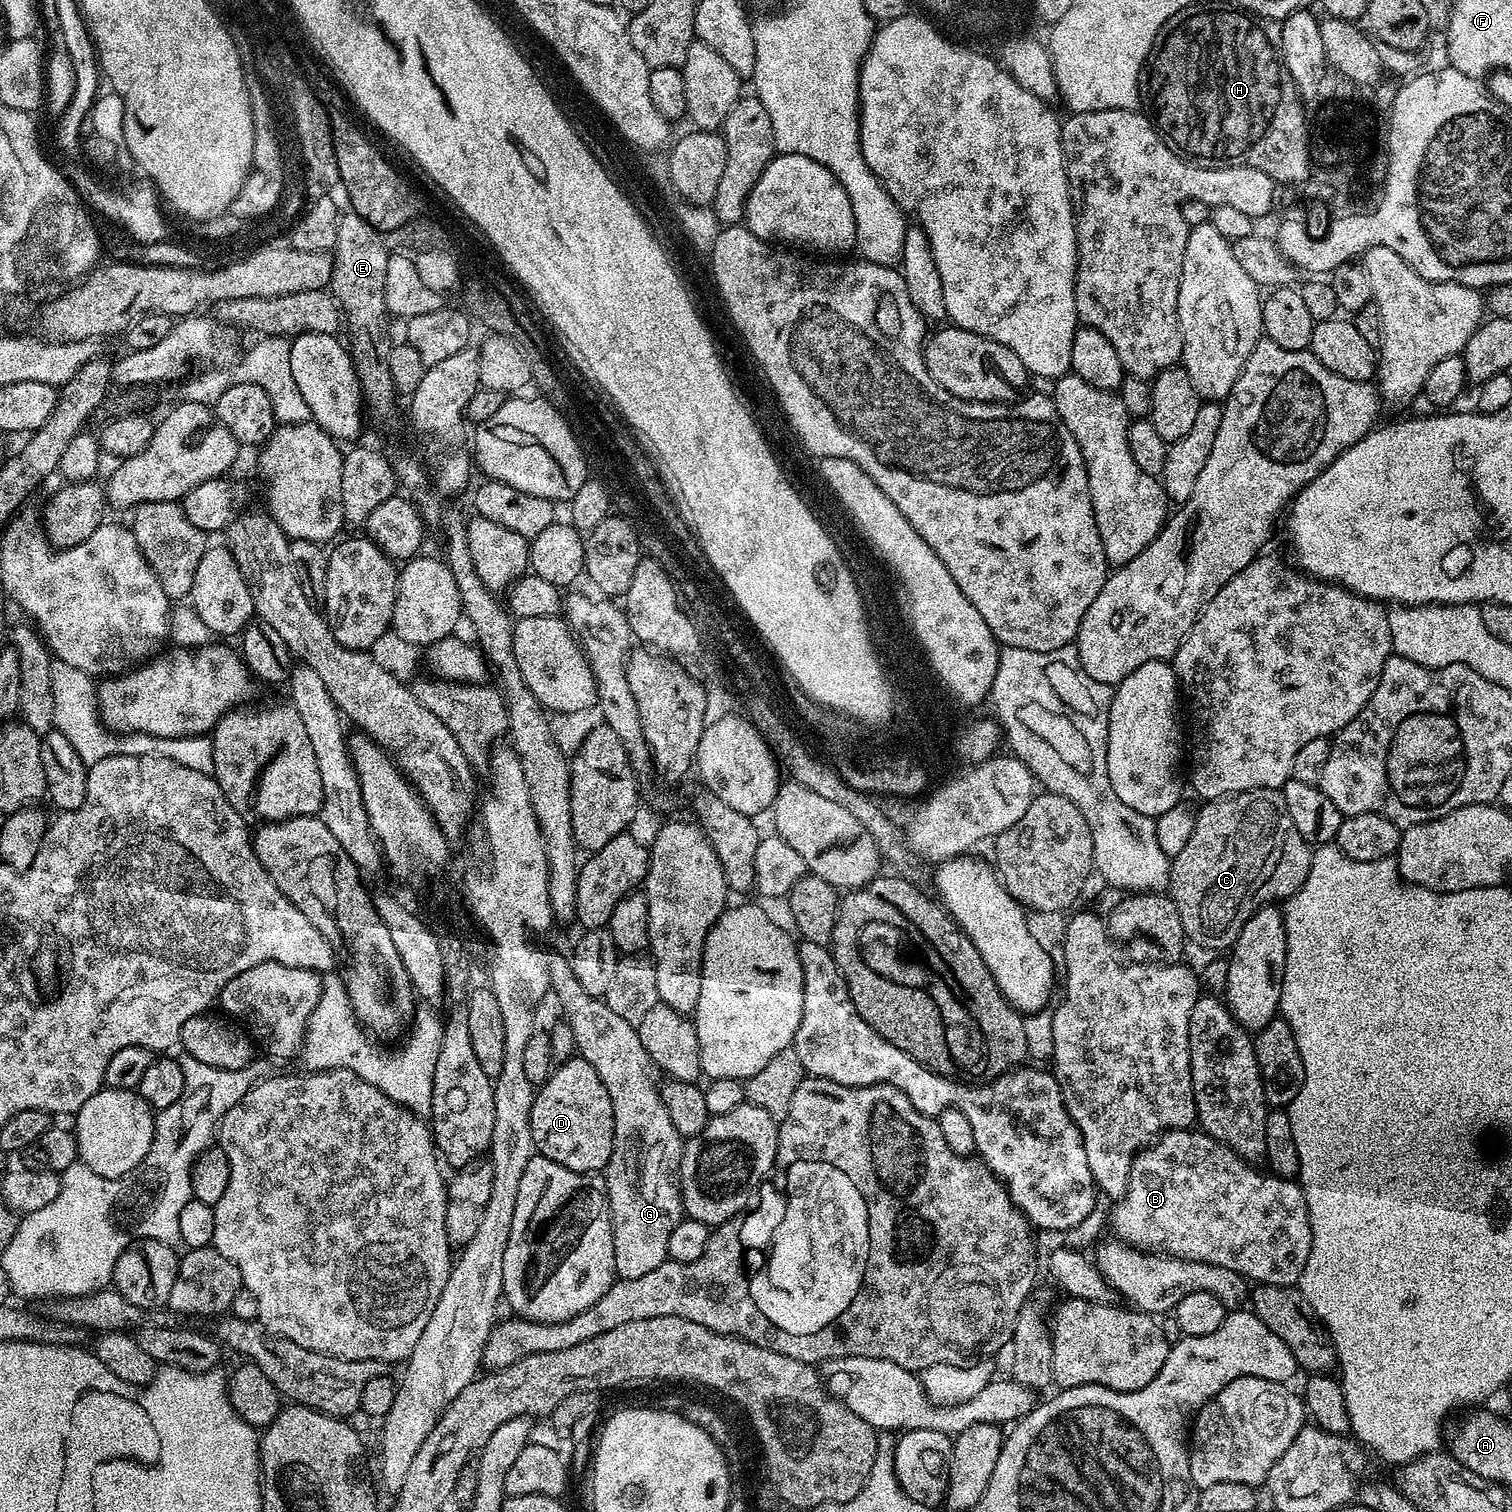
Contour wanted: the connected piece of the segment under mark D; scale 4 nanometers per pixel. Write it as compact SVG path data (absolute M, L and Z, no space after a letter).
M578 1054L552 1069L548 1081L536 1088L530 1110L530 1130L536 1152L575 1172L600 1174L610 1162L614 1142L614 1110L598 1070Z

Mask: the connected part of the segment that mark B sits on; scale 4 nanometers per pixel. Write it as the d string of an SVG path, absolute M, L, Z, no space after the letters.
M1173 1128L1152 1141L1151 1144L1140 1149L1132 1159L1130 1178L1124 1195L1115 1201L1112 1208L1112 1222L1110 1218L1111 1235L1115 1239L1131 1244L1134 1248L1145 1250L1159 1250L1161 1253L1177 1256L1183 1260L1194 1262L1210 1262L1214 1266L1226 1266L1226 1270L1234 1270L1238 1275L1249 1282L1256 1284L1273 1284L1283 1288L1295 1285L1299 1281L1302 1270L1306 1266L1306 1258L1310 1256L1312 1245L1312 1231L1310 1230L1310 1214L1306 1210L1306 1198L1295 1179L1286 1176L1269 1174L1267 1171L1259 1172L1259 1167L1253 1166L1249 1161L1242 1159L1232 1148L1218 1142L1213 1136L1203 1130L1189 1130L1187 1128Z

